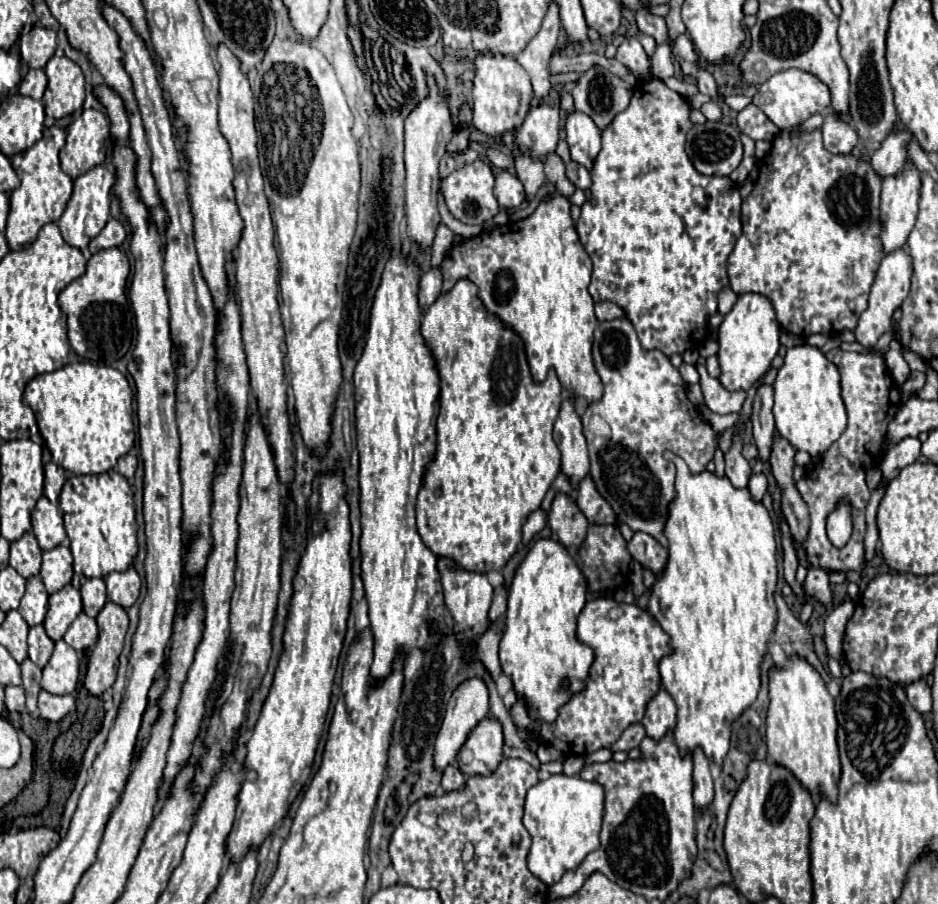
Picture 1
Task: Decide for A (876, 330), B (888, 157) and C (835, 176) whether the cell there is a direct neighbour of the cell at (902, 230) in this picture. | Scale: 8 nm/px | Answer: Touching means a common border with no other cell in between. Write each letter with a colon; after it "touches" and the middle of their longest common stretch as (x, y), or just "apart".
A: touches (895, 250)
B: touches (894, 176)
C: touches (879, 220)

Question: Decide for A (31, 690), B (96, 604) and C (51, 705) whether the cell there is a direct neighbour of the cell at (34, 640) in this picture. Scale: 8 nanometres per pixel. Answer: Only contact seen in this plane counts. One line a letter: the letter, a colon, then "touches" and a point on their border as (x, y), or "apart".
A: touches (34, 662)
B: apart
C: apart

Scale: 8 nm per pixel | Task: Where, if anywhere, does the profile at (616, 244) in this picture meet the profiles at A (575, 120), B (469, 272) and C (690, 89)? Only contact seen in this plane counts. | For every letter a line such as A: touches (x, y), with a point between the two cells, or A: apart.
A: touches (597, 153)
B: touches (589, 258)
C: touches (674, 90)

